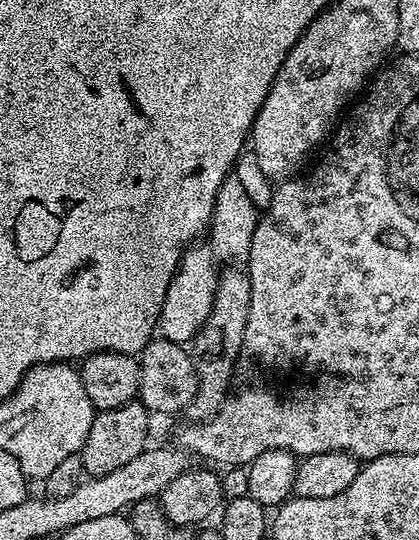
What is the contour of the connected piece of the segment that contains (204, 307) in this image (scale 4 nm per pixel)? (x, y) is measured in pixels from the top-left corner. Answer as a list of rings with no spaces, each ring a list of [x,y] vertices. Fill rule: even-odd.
[[[198,242],[188,247],[180,258],[179,267],[170,286],[166,290],[162,312],[158,323],[161,337],[170,339],[180,345],[189,343],[205,323],[206,317],[213,307],[214,292],[219,278],[218,264],[211,247],[204,242]]]

